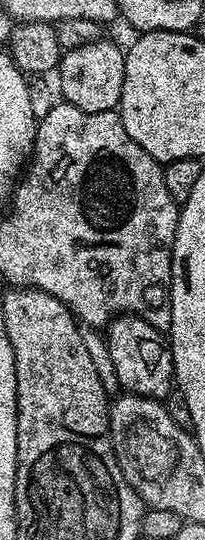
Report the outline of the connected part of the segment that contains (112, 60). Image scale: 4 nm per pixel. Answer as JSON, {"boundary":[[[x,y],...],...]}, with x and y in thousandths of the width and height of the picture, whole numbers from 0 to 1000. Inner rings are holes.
{"boundary":[[[532,72],[317,93],[273,130],[298,185],[327,194],[390,198],[390,206],[571,204],[595,191],[610,115],[600,85],[551,83]]]}

